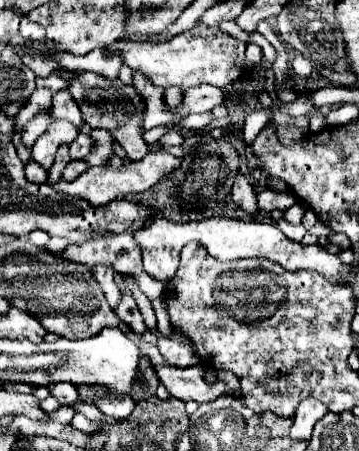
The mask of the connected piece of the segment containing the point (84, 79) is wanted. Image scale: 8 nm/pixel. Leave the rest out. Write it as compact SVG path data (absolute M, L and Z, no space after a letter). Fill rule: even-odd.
M58 68L57 71L68 80L70 84L68 92L82 108L82 118L90 128L106 128L112 134L116 134L114 138L124 146L130 160L140 160L142 156L148 154L148 146L142 140L142 128L140 128L142 100L138 100L138 92L134 92L134 86L126 86L120 80L106 80L94 72L72 76L64 68Z

